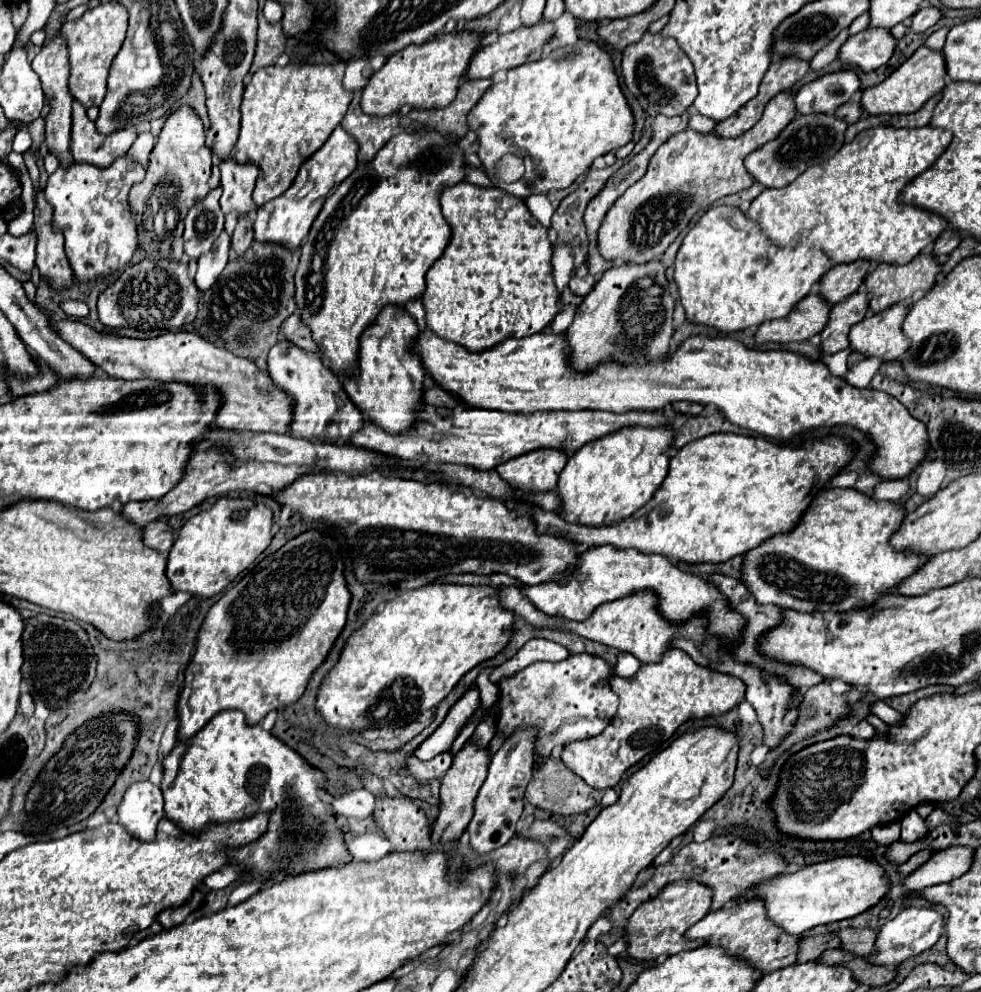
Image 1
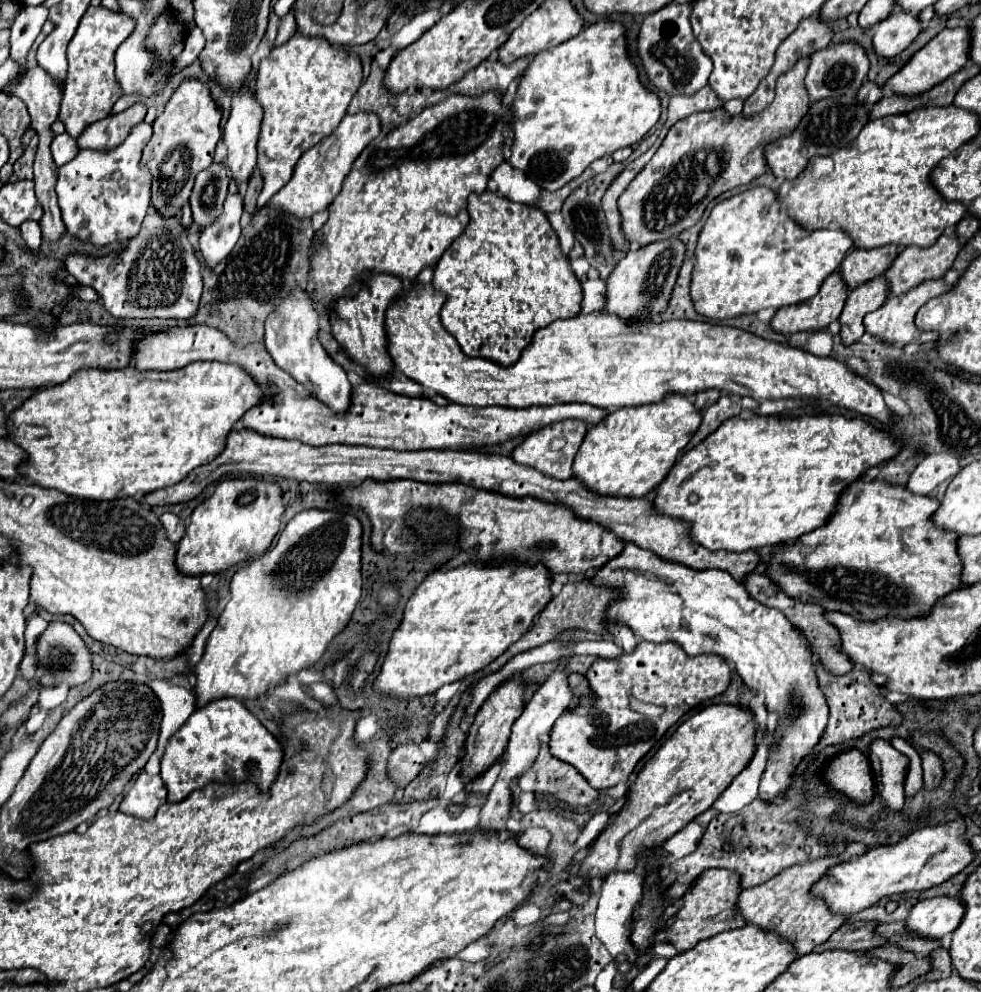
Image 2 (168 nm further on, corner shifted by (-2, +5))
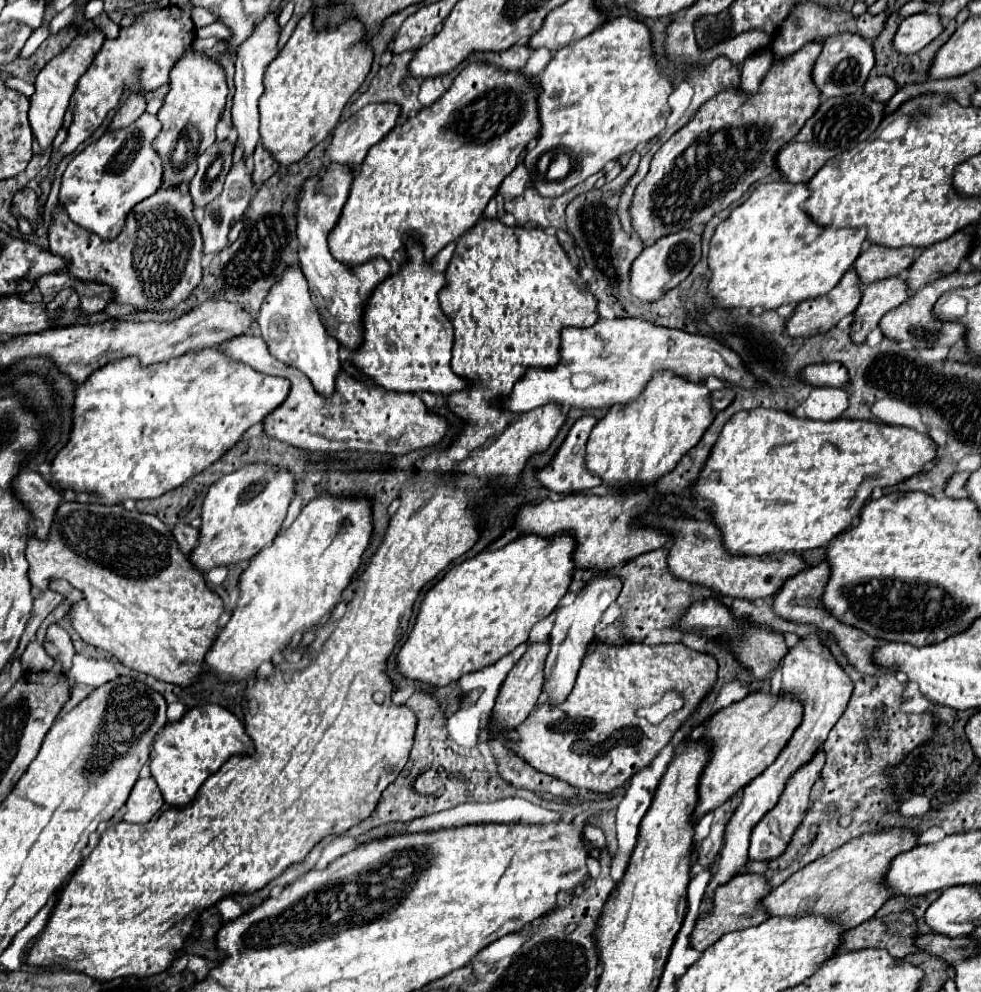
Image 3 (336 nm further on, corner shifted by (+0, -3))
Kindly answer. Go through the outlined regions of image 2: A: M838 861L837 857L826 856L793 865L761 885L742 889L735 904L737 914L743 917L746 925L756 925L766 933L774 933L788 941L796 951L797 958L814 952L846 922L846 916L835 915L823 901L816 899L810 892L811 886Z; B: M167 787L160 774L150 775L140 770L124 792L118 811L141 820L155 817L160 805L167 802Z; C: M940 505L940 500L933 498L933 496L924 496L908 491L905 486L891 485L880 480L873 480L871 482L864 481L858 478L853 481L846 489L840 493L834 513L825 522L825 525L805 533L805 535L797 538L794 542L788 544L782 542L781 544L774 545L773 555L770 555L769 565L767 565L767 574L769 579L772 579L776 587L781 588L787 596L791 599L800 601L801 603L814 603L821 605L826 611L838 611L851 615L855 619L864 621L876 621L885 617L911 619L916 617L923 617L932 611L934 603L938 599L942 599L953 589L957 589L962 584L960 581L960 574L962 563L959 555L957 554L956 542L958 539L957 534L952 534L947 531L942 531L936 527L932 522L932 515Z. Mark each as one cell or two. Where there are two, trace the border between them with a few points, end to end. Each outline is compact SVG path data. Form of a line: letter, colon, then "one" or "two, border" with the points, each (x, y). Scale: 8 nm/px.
A: one
B: one
C: one

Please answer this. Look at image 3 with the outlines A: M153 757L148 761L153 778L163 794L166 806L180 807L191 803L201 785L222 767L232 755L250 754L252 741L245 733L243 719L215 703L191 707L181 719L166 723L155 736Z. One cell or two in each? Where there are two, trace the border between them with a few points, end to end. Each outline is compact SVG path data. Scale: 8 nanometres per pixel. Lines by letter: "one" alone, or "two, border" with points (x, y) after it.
A: one

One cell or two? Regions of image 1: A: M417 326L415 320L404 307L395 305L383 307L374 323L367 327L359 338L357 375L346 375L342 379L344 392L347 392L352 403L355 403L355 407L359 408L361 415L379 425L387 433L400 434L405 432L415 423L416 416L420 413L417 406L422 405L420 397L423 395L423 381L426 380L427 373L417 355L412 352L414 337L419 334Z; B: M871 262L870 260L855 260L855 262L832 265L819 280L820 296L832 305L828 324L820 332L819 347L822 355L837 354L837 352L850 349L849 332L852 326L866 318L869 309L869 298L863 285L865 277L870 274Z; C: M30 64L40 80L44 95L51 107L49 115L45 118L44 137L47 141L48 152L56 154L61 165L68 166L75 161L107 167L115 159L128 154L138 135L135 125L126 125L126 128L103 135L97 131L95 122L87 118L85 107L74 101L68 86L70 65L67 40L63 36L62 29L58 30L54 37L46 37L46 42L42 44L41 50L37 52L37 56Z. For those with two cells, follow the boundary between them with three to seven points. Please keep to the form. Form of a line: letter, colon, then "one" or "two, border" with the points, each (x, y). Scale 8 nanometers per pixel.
A: one
B: two, border (862, 288), (860, 287), (841, 301), (836, 301), (832, 305)
C: two, border (73, 100), (71, 104), (70, 143), (68, 145), (73, 161)

